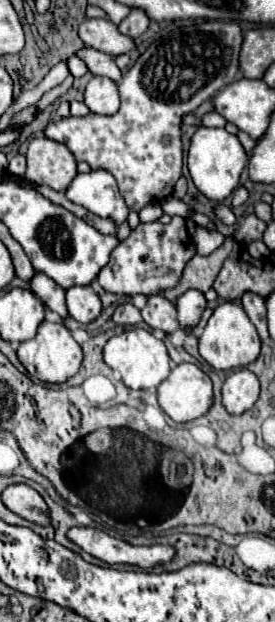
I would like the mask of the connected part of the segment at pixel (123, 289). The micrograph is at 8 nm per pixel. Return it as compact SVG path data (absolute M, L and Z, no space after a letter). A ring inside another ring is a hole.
M173 216L169 224L161 224L157 220L141 222L135 230L131 230L129 238L119 242L119 246L111 252L109 264L101 268L97 282L103 286L103 290L113 294L159 294L163 292L163 288L171 288L171 284L177 284L181 270L193 254L195 246L191 234L187 234L185 218Z

